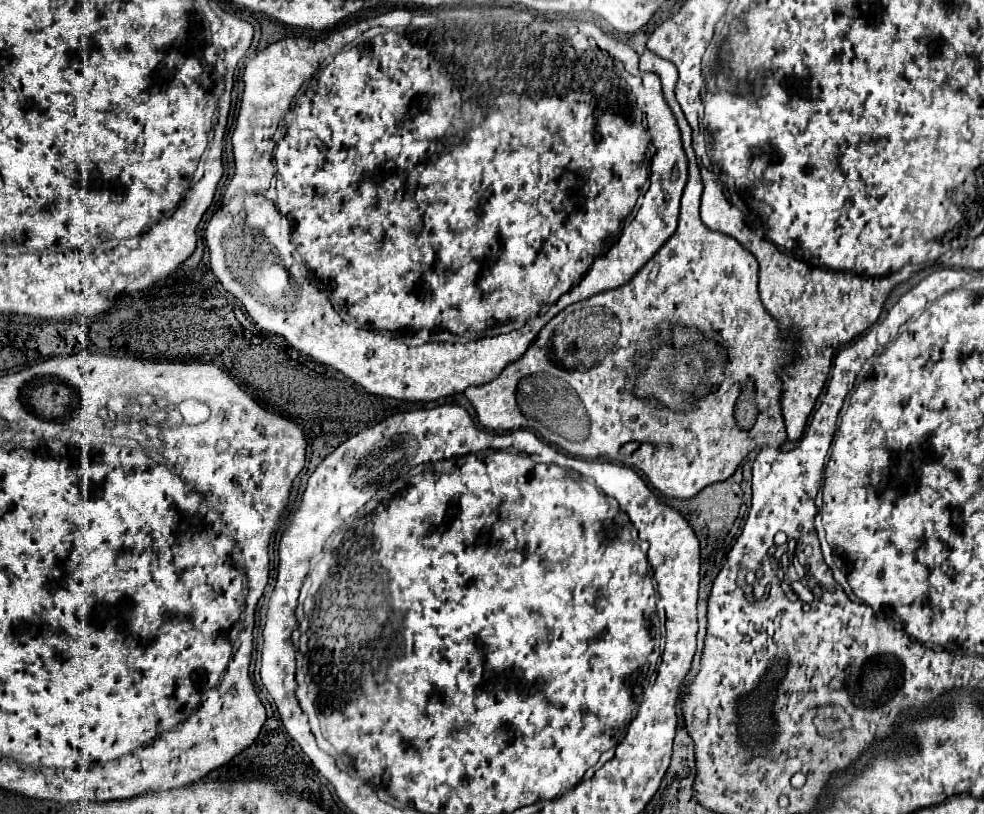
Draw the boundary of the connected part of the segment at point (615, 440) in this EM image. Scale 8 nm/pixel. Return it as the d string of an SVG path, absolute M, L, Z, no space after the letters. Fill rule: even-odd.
M646 50L646 52L640 56L640 68L642 68L642 72L654 72L654 74L658 74L658 78L660 78L660 82L662 82L664 98L666 98L670 110L674 112L674 116L676 116L676 120L678 120L678 126L680 126L680 132L682 132L682 142L684 142L684 152L686 152L688 164L690 164L690 168L688 168L688 170L690 170L690 178L688 178L688 184L686 184L686 190L684 190L684 196L682 196L682 208L680 208L680 224L678 224L678 230L676 230L674 236L672 236L672 238L654 254L654 258L650 258L648 264L646 264L644 268L638 270L638 274L636 274L628 284L624 284L624 286L620 286L620 288L616 288L616 290L608 290L608 292L596 294L596 296L592 296L592 298L588 298L588 300L584 300L584 302L576 302L576 304L564 308L558 316L554 316L554 318L540 330L540 334L536 336L536 340L530 344L530 348L526 350L526 354L524 354L520 360L516 360L516 362L512 362L510 366L506 366L506 368L500 372L500 376L496 376L494 380L490 380L490 382L486 382L486 384L480 384L480 386L470 386L470 388L466 388L464 394L466 394L466 398L472 402L472 406L476 408L476 414L478 414L480 424L482 424L484 428L488 428L488 430L494 430L494 432L520 430L520 428L524 428L524 430L534 430L534 432L536 432L540 438L544 438L548 444L554 444L554 446L562 448L564 452L568 452L568 454L572 454L572 456L590 458L590 460L612 460L612 462L622 462L622 464L626 464L626 466L634 466L634 468L642 470L642 472L648 476L648 480L654 484L654 488L658 488L662 494L666 494L666 496L676 496L676 498L692 498L692 496L696 496L702 488L706 488L708 484L714 484L714 482L720 482L720 480L730 478L730 476L736 472L740 460L742 460L750 450L754 450L754 448L764 448L764 446L774 446L774 448L778 448L778 446L784 444L784 440L786 440L786 428L784 428L784 418L782 418L782 412L780 412L782 382L780 382L780 378L778 378L778 368L782 368L782 364L786 366L788 362L792 362L790 352L792 352L794 346L792 346L792 340L790 340L790 338L788 338L788 340L778 338L778 324L776 324L776 320L766 312L766 308L764 308L762 302L760 302L758 292L759 265L758 262L756 262L756 258L752 256L752 252L748 252L744 246L740 246L738 240L734 240L734 238L730 238L730 236L726 236L726 234L718 234L718 232L706 228L706 226L700 222L700 212L698 212L698 208L700 208L700 196L702 196L702 188L704 188L704 186L702 186L700 168L698 168L698 164L696 164L696 156L694 156L694 150L692 150L692 130L690 130L690 126L688 126L688 122L686 122L686 118L684 118L684 114L682 114L682 110L680 110L676 98L674 98L674 88L676 88L676 80L678 80L678 70L674 68L672 62L668 62L668 60L660 58L660 56L656 56L656 54L650 52L650 50ZM674 324L682 324L682 326L686 326L686 328L696 328L696 330L700 330L706 338L712 338L716 344L720 344L722 350L724 350L726 356L728 356L728 364L726 364L726 370L724 370L724 376L726 376L724 382L713 386L709 394L704 396L704 398L692 400L692 408L690 408L688 412L674 412L674 410L662 406L658 400L638 400L638 398L634 398L632 390L626 386L626 382L628 382L628 364L632 366L634 356L636 356L636 354L642 354L642 360L646 360L646 356L650 356L656 348L660 348L660 344L668 346L668 344L672 342L672 332L670 332L670 328L672 328ZM746 378L754 378L754 382L756 382L756 402L758 402L760 414L758 414L756 424L754 424L750 430L740 430L733 416L733 406L735 406L738 394L740 394L740 384L742 384ZM584 414L588 414L588 418L590 418L590 434L588 434L588 438L586 438L586 440L570 440L570 438L568 438L568 436L570 436L570 430L574 430L574 426L582 424ZM632 440L634 440L634 442L640 442L640 448L638 448L632 456L626 458L626 456L620 454L620 448L622 448L626 442L632 442Z

